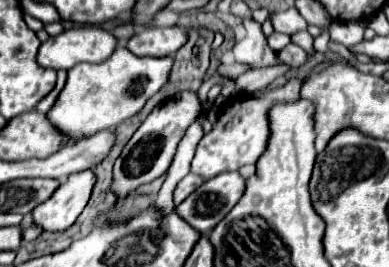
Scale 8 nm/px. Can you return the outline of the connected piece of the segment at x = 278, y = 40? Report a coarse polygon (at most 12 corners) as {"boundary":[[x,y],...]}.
{"boundary":[[272,32],[268,44],[274,52],[290,44],[290,36]]}

